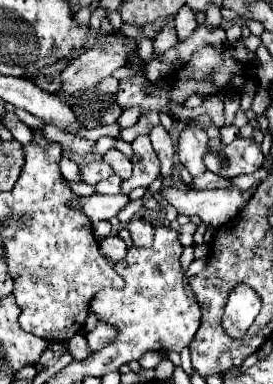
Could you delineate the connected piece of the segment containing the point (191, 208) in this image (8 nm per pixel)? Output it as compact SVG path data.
M173 185L161 187L161 197L165 203L173 205L179 215L199 215L203 223L219 227L225 221L233 219L251 199L251 193L241 193L237 187L215 189L215 191L195 191L195 189L177 189Z

